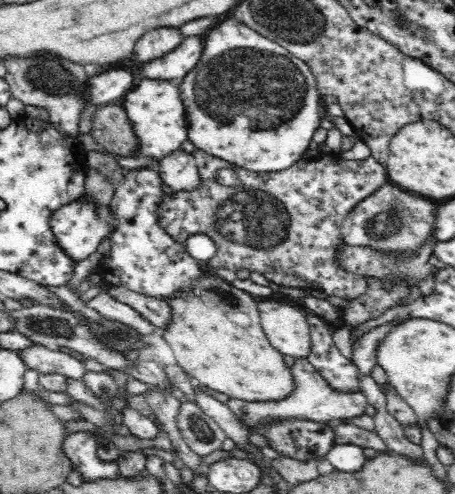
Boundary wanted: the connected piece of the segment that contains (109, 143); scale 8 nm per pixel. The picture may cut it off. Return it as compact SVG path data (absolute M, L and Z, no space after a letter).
M114 104L101 105L94 113L90 133L110 154L116 154L120 158L134 158L140 155L138 135L123 107Z

